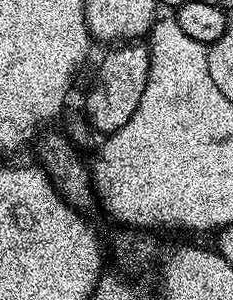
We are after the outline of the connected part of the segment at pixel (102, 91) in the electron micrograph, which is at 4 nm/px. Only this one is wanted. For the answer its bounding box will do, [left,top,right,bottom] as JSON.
[84,40,150,136]

